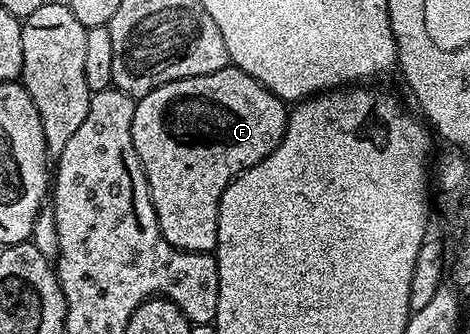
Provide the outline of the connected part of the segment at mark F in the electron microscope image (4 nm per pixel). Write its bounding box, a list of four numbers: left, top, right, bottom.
[133,67,289,253]

